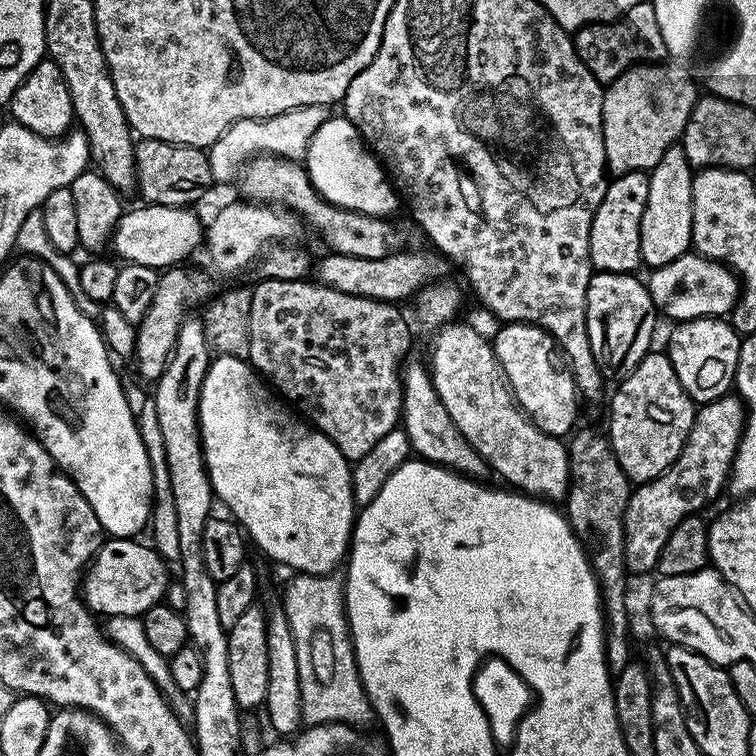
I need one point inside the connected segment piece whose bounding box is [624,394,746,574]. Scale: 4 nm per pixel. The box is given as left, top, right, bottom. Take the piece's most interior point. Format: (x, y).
(700, 472)

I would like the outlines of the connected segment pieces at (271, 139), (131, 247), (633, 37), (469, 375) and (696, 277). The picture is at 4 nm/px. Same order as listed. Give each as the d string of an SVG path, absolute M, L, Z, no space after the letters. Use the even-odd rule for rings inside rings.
M298 106L274 118L234 122L207 149L213 181L217 185L224 184L227 180L235 181L247 161L263 154L303 161L310 146L310 138L314 138L314 130L318 130L318 126L322 126L322 122L326 122L329 115L329 109L325 106Z
M144 204L132 208L121 215L114 233L114 248L121 261L150 266L157 270L167 270L184 262L184 259L202 244L202 224L192 213L191 207L175 208L161 204Z
M650 2L630 6L630 10L626 10L622 18L587 24L585 28L575 29L574 43L577 58L592 71L594 78L601 86L612 84L619 76L624 74L627 68L645 62L660 62L668 56L666 42L662 42L662 30L658 27L658 14L654 14L654 6Z
M453 322L444 325L435 333L432 340L432 364L430 375L436 397L446 406L454 426L462 430L466 442L482 454L493 473L496 472L513 489L519 490L529 496L537 497L549 502L560 502L567 497L570 482L570 466L568 465L568 446L561 437L546 434L516 402L512 390L500 369L496 352L491 346L489 337L484 337L476 328L468 324Z
M692 250L674 258L674 262L666 266L651 269L647 274L652 304L661 317L669 316L672 322L727 317L740 298L741 283L736 273L728 265Z

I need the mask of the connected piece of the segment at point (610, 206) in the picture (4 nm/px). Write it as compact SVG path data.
M627 172L616 176L611 181L598 206L590 226L590 258L596 272L626 272L629 274L641 267L640 259L640 227L642 226L642 210L646 210L646 194L648 193L648 172Z

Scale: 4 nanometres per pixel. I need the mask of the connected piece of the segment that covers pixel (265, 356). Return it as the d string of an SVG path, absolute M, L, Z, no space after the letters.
M264 278L259 282L261 283L260 285L255 285L252 288L252 301L250 302L250 350L248 351L247 359L252 367L260 373L261 377L307 423L311 424L315 431L322 433L326 438L330 438L330 442L334 442L334 446L338 446L338 450L342 450L344 457L350 462L362 458L362 454L366 454L366 450L371 450L381 438L386 438L386 434L390 434L390 430L397 427L402 420L400 415L400 406L404 397L402 365L406 360L404 355L407 354L408 347L412 344L412 332L408 329L408 324L404 321L403 314L396 309L399 307L395 303L386 300L371 300L370 298L362 298L354 294L342 294L342 290L334 290L330 286L317 284L308 278L303 280L269 280Z

